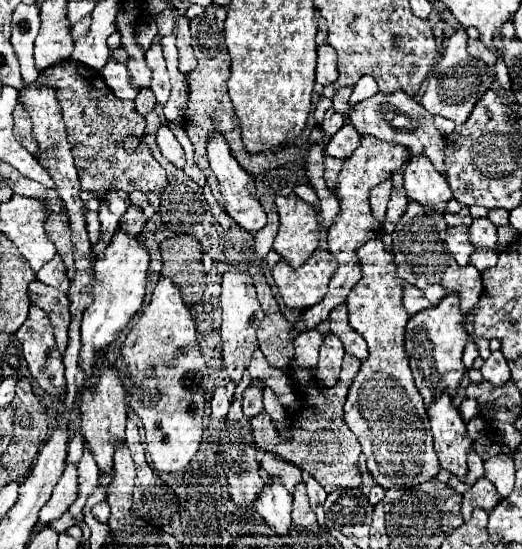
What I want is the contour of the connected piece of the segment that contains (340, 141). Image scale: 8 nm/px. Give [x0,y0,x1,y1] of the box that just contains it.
[326,124,361,160]

